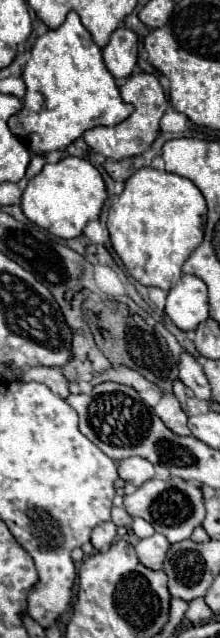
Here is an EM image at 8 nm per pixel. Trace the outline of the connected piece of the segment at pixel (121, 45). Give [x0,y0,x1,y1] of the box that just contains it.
[103,27,139,79]

